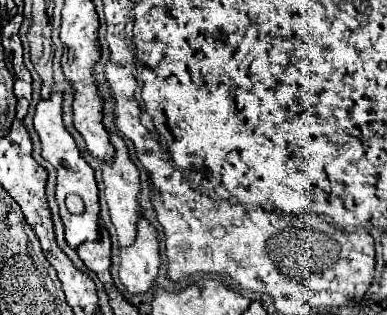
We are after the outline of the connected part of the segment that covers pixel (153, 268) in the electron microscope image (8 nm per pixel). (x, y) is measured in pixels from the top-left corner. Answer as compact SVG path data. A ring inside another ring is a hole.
M140 211L134 243L130 247L120 247L118 277L130 293L144 293L154 285L158 267L158 233Z

